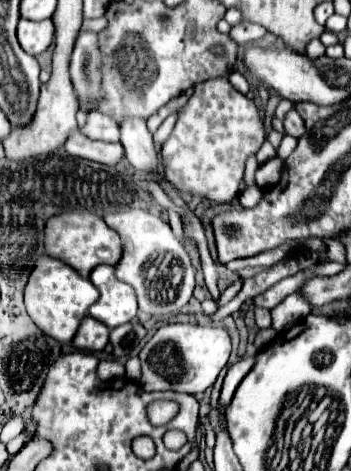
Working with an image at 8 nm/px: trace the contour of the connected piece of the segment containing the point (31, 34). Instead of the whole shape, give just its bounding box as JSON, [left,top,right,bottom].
[18,18,54,56]

